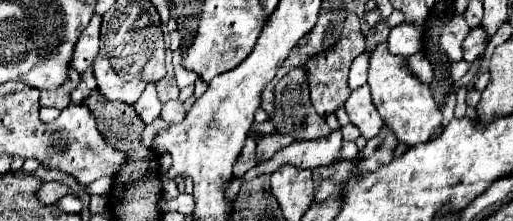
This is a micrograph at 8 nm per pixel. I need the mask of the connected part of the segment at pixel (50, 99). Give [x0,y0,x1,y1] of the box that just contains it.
[41,69,79,109]

